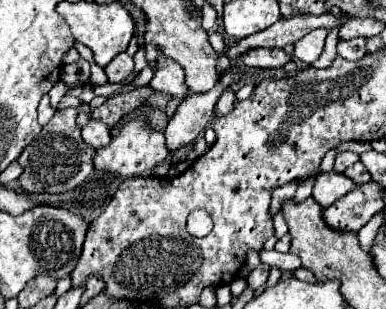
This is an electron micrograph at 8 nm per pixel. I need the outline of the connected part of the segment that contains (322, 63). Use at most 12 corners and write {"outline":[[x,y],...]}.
{"outline":[[339,27],[328,30],[324,50],[312,66],[327,68],[337,56]]}

